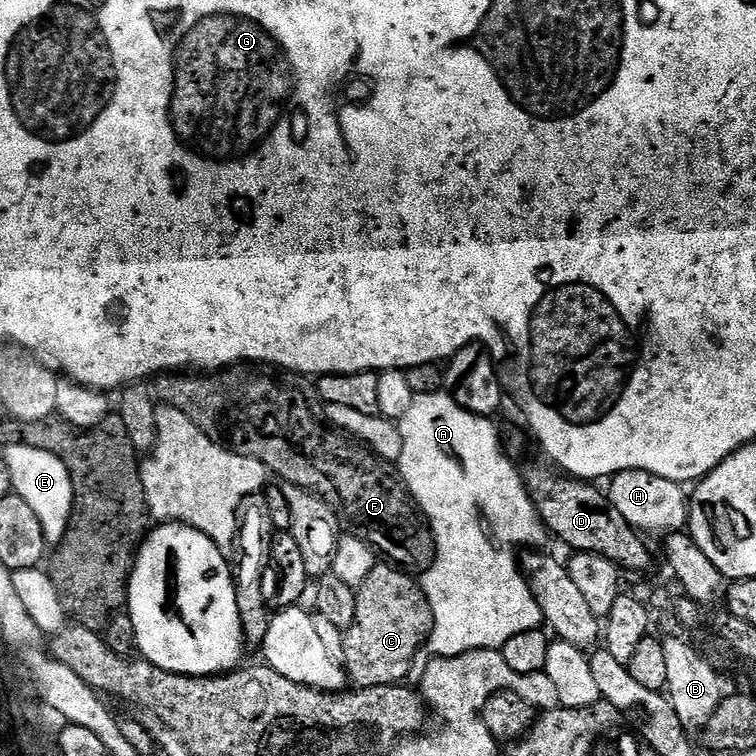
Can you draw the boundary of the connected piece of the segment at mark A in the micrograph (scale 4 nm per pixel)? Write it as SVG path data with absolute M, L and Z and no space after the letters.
M443 390L434 394L413 396L410 402L410 410L406 410L406 414L398 421L400 430L400 458L398 461L400 471L398 471L398 476L403 480L409 494L412 495L423 519L427 520L428 525L431 526L432 537L436 540L436 556L432 560L431 566L419 577L420 586L430 602L430 610L432 611L432 622L426 637L426 648L432 651L431 655L433 657L457 656L463 652L473 652L479 648L495 648L498 650L503 644L510 642L510 638L514 638L514 634L529 632L535 628L540 628L545 623L542 610L539 609L538 602L535 601L535 596L531 593L530 586L520 570L518 550L539 549L542 545L540 543L546 538L549 539L550 533L544 527L544 523L540 521L538 510L529 498L528 491L524 489L524 478L521 469L519 467L516 469L512 465L515 463L504 451L501 435L496 434L496 428L492 423L493 421L489 417L470 414L470 410L458 406L458 402L454 402L454 398Z

